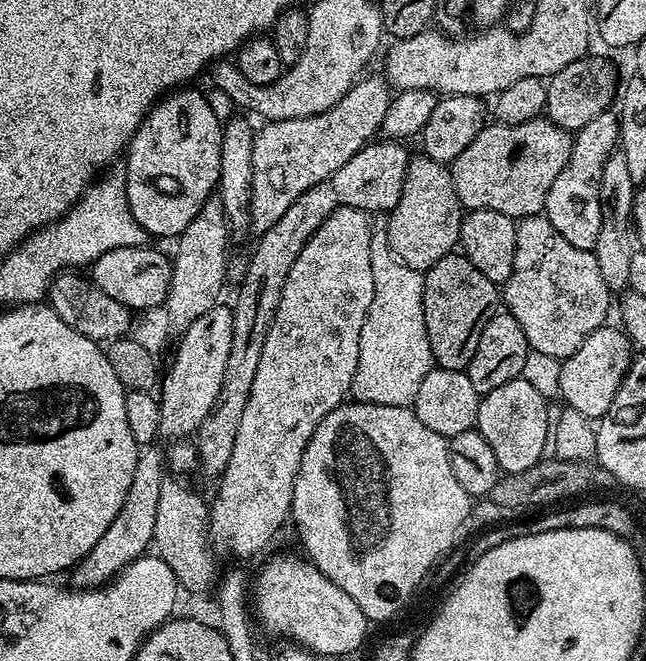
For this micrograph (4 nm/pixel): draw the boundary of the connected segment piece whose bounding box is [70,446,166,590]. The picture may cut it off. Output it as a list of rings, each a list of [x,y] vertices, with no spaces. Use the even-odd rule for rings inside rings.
[[[156,446],[141,447],[140,457],[134,466],[134,478],[130,481],[130,491],[126,494],[126,502],[122,502],[122,510],[118,510],[118,518],[114,518],[106,534],[102,534],[102,538],[94,542],[94,550],[90,550],[90,554],[86,554],[86,558],[71,569],[70,577],[72,576],[73,580],[71,583],[77,589],[99,588],[100,585],[115,580],[124,567],[145,555],[153,547],[160,485],[165,477],[163,454],[156,449]]]

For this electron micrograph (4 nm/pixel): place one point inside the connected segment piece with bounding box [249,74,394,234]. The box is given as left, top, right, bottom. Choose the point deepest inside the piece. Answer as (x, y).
(289, 156)

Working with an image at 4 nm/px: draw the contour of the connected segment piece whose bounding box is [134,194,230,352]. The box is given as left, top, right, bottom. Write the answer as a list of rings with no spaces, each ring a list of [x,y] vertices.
[[[213,194],[205,201],[202,210],[194,214],[194,222],[190,222],[190,226],[186,226],[184,233],[175,241],[176,256],[171,257],[170,290],[163,303],[148,309],[135,325],[134,338],[140,345],[154,352],[168,342],[173,343],[202,314],[221,303],[224,275],[227,277],[230,272],[228,238],[230,239],[230,229],[227,216],[223,212],[219,195]]]

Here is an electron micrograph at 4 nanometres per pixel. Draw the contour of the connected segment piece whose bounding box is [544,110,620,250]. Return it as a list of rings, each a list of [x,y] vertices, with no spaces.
[[[609,110],[598,114],[594,122],[586,122],[580,131],[575,133],[572,142],[570,162],[554,178],[554,186],[550,186],[550,194],[546,194],[544,212],[548,221],[570,242],[570,246],[595,249],[598,242],[598,226],[602,226],[602,210],[600,209],[599,182],[608,164],[608,159],[617,151],[620,142],[620,121],[615,111]]]

